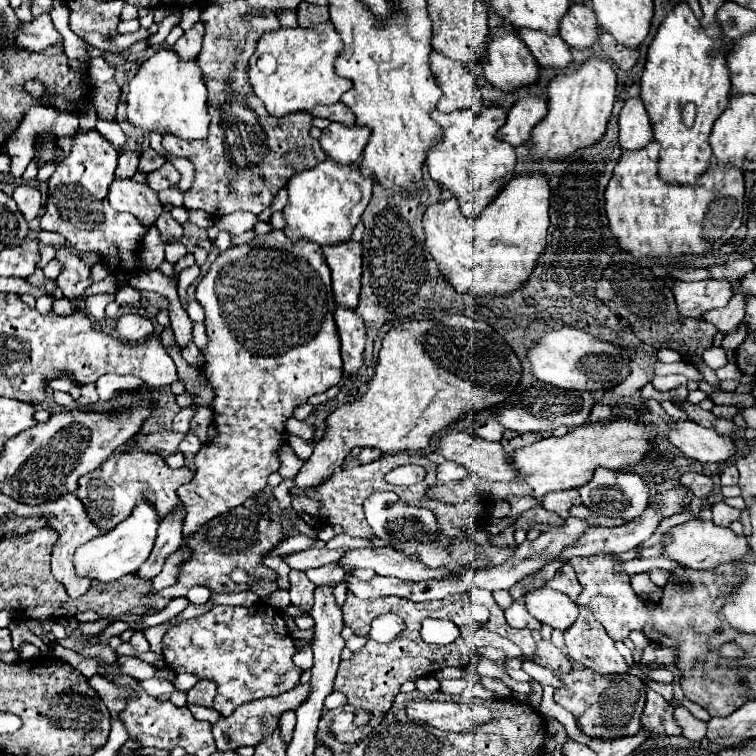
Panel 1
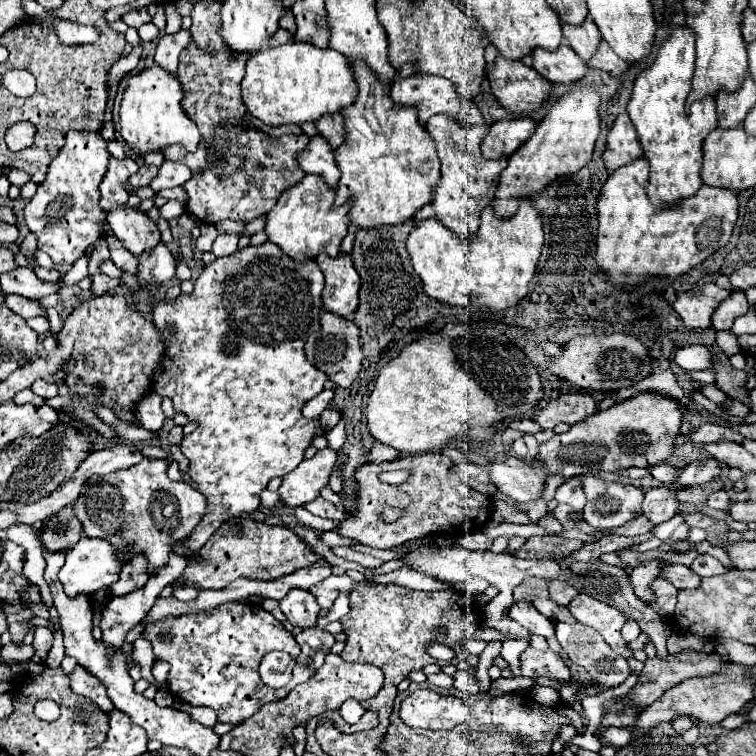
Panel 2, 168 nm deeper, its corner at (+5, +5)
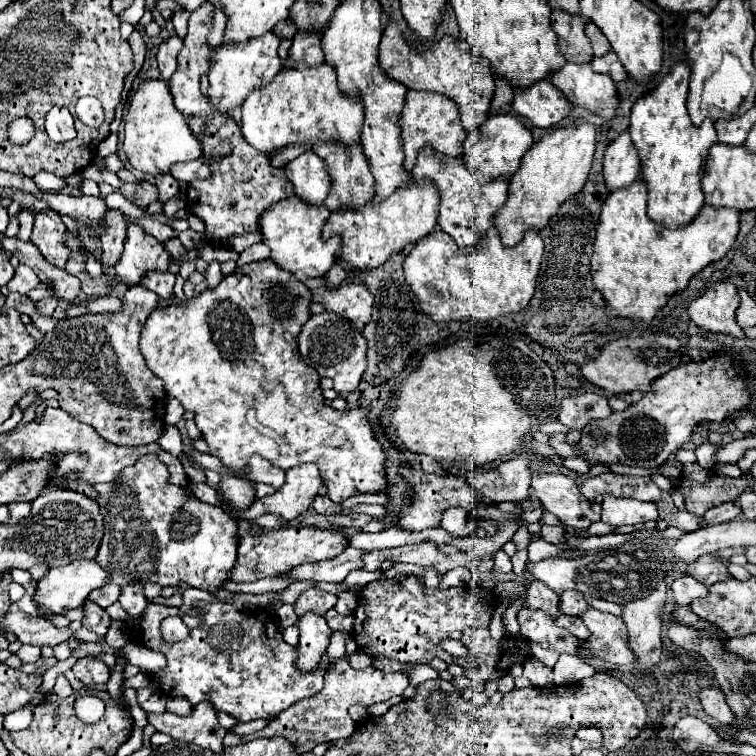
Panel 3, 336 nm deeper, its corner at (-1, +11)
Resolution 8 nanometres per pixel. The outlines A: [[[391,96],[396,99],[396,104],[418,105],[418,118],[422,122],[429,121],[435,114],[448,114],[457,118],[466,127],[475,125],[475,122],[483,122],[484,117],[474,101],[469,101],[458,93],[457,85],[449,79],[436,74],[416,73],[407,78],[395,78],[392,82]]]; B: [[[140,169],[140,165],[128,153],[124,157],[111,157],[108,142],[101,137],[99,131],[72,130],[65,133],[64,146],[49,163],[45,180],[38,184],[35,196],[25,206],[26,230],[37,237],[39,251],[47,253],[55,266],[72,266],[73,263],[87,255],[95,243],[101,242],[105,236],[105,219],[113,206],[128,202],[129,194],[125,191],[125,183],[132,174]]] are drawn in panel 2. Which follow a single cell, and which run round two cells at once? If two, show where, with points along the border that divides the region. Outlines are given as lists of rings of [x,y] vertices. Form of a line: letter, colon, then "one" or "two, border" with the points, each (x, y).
A: one
B: two, border (111, 157), (98, 185), (100, 194), (99, 205), (106, 213)

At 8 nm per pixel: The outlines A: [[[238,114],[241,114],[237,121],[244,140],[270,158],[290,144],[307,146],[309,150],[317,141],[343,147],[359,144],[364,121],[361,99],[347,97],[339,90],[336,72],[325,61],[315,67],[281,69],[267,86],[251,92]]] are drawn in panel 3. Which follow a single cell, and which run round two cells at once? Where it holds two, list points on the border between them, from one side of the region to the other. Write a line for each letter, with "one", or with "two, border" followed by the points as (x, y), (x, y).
A: one

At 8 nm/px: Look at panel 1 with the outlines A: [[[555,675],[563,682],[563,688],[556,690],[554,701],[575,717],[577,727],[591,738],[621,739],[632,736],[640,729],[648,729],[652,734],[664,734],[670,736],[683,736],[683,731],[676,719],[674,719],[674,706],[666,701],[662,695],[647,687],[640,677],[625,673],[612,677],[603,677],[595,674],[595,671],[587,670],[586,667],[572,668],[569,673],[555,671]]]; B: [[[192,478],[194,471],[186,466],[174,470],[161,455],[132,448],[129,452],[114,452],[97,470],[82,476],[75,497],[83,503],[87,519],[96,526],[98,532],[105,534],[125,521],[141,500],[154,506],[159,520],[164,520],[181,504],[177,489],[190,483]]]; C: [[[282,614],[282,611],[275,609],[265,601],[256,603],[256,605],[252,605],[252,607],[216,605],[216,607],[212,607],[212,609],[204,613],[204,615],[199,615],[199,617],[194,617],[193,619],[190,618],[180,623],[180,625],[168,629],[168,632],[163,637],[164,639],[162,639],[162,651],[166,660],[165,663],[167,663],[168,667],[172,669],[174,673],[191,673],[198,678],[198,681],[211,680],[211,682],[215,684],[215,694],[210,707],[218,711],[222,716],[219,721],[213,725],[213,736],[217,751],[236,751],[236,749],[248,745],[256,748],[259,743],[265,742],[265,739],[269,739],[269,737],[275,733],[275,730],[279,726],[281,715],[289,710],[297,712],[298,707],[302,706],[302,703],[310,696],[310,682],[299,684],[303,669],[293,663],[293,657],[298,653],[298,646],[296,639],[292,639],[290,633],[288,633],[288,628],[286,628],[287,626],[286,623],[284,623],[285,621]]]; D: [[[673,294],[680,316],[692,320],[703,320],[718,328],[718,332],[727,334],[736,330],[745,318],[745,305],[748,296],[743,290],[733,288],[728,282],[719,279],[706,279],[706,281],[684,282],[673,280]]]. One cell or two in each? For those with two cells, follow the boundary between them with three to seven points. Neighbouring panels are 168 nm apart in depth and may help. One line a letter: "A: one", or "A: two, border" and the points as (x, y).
A: two, border (647, 687), (645, 705), (640, 718), (640, 723), (643, 727)
B: one
C: two, border (298, 684), (275, 696), (255, 698), (250, 702), (240, 705), (228, 716), (222, 717)
D: two, border (735, 290), (724, 306), (709, 310), (702, 317), (703, 319)

